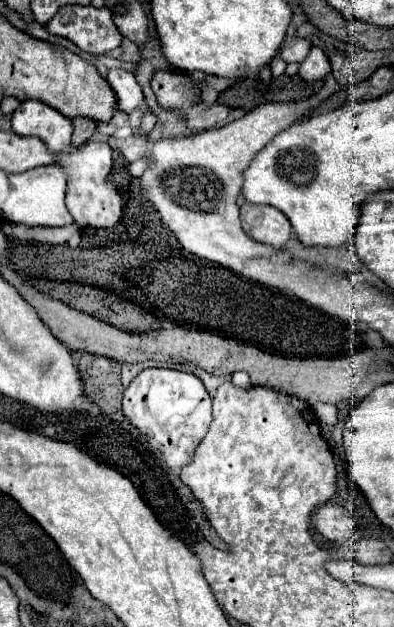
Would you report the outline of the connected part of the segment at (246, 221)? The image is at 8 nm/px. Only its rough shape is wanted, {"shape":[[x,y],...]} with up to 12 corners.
{"shape":[[241,206],[243,230],[283,250],[291,238],[287,216],[273,206]]}

